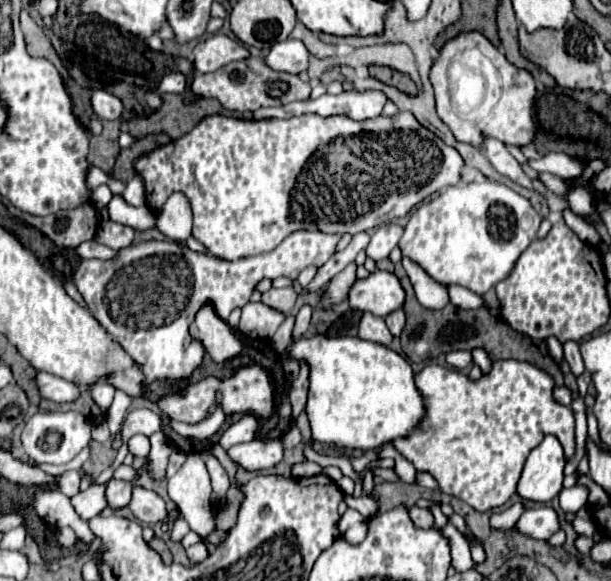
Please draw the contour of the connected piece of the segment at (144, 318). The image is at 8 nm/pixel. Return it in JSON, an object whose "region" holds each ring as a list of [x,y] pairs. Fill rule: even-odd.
{"region":[[[293,231],[273,251],[261,253],[255,257],[247,257],[247,259],[239,259],[239,261],[225,261],[225,259],[209,255],[207,251],[195,253],[183,243],[151,239],[151,241],[131,243],[129,247],[119,249],[115,259],[81,261],[77,271],[73,273],[73,283],[75,283],[77,291],[81,293],[83,301],[87,303],[89,311],[95,315],[95,319],[141,365],[147,383],[153,383],[155,379],[183,381],[201,365],[203,355],[205,355],[203,345],[197,343],[195,339],[191,339],[191,335],[189,335],[189,325],[203,305],[211,303],[213,311],[221,319],[227,319],[233,309],[243,307],[249,301],[251,293],[255,291],[255,287],[261,279],[265,279],[265,277],[275,279],[281,275],[289,277],[289,279],[297,279],[297,275],[307,265],[321,267],[335,253],[339,239],[341,239],[341,235],[327,235],[327,233],[319,233],[319,231]]]}

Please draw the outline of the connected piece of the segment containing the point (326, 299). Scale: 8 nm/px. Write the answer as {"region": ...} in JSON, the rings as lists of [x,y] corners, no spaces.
{"region":[[[349,263],[341,273],[337,273],[337,275],[329,281],[329,287],[327,287],[325,295],[321,297],[321,307],[323,307],[323,309],[329,309],[333,303],[339,303],[339,301],[347,299],[349,287],[351,287],[353,281],[355,281],[355,269],[357,269],[357,265],[355,265],[355,263]]]}

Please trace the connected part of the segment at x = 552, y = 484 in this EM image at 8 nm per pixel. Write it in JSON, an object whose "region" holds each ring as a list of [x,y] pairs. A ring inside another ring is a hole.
{"region":[[[547,435],[527,457],[517,493],[527,501],[551,501],[563,489],[563,467],[567,459],[555,435]]]}

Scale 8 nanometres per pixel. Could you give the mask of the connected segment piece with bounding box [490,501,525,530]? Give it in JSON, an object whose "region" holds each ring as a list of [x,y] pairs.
{"region":[[[517,501],[507,511],[499,513],[499,515],[493,515],[490,518],[491,527],[501,530],[512,528],[519,521],[519,517],[521,517],[523,511],[525,511],[525,505],[521,501]]]}

